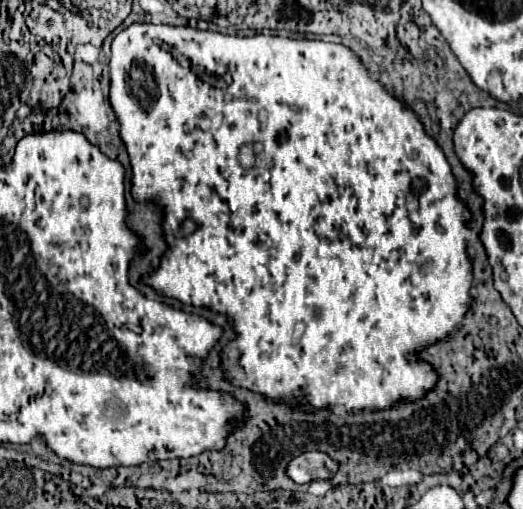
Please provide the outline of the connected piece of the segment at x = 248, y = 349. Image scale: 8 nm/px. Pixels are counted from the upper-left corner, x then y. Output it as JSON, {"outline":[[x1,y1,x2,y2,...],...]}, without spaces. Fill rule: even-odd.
{"outline":[[131,24,111,42,109,100,119,118,121,138,133,166,133,198,155,200,165,210,163,232,171,248,163,256,159,270,147,276,145,282,183,304,209,306,211,310,229,316,237,332,233,346,239,350,241,366,247,372,239,380,231,376,233,384,261,392,273,400,293,400,293,396,301,394,299,388,303,388,307,398,303,406,305,410,343,404,347,406,347,412,363,408,383,410,399,398,417,400,435,386,437,374,433,368,425,362,409,362,405,354,451,336,469,308,469,288,473,286,471,260,465,254,465,238,469,234,465,222,469,220,469,212,457,198,457,182,443,150,425,134,419,118,369,76,369,70,349,48,321,40,291,40,265,34,249,38,203,32,185,26],[249,142,261,142,263,150,257,156,255,166,245,168,239,164,237,156,241,144],[297,322,305,322,305,332,297,342,293,342]]}

